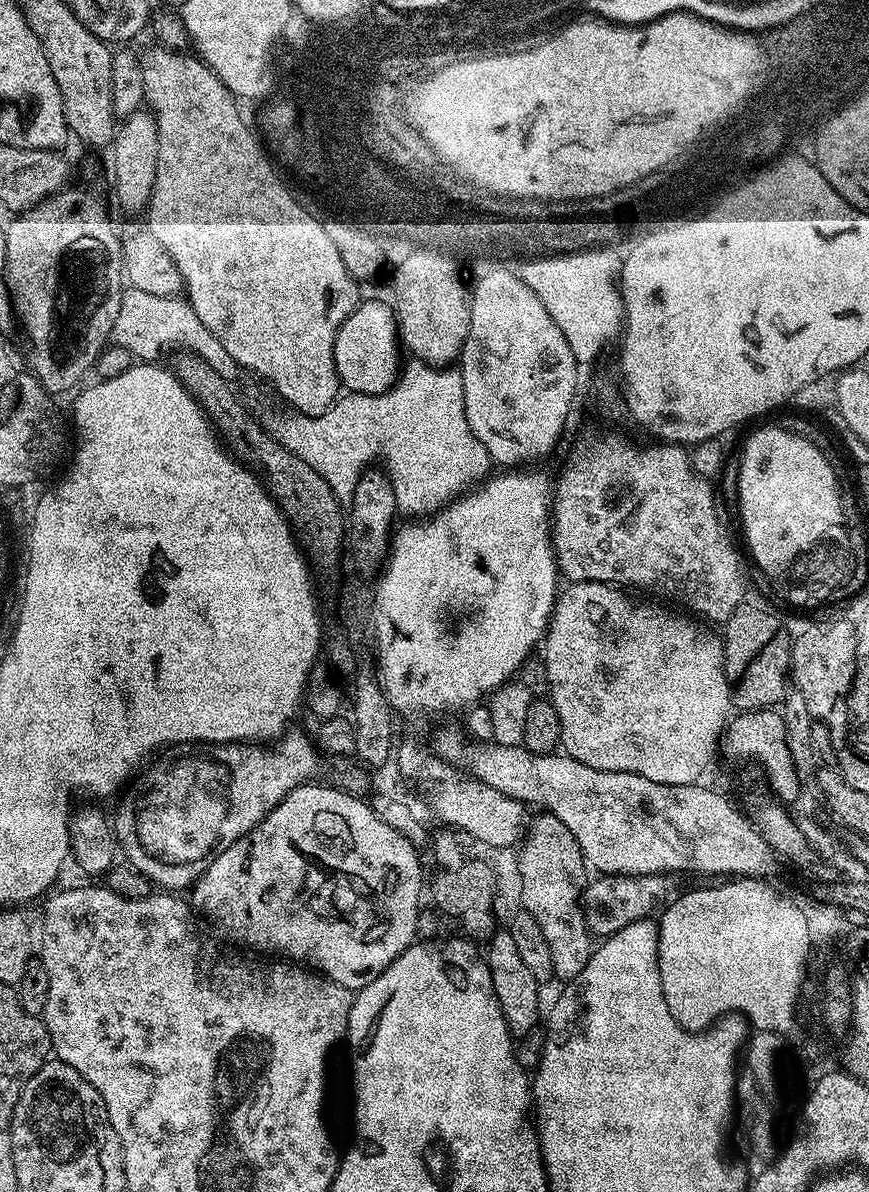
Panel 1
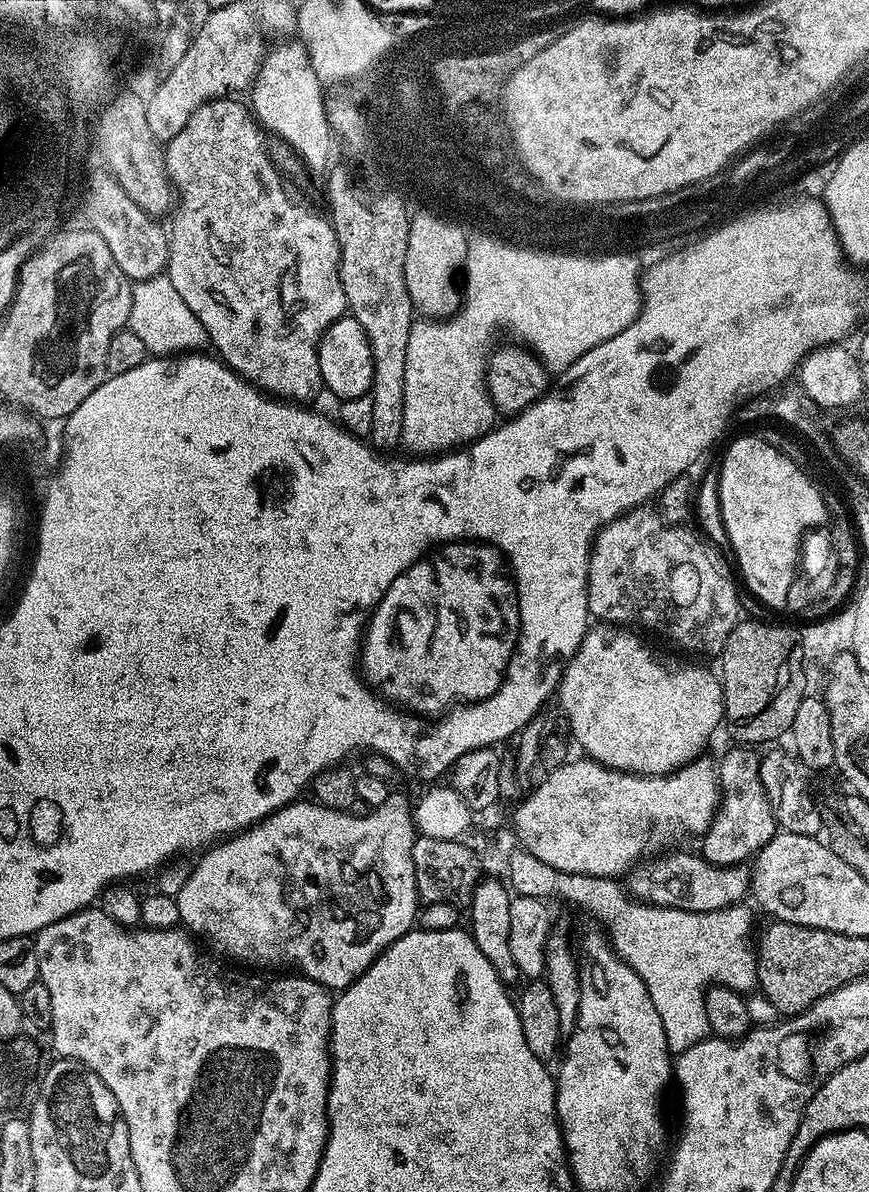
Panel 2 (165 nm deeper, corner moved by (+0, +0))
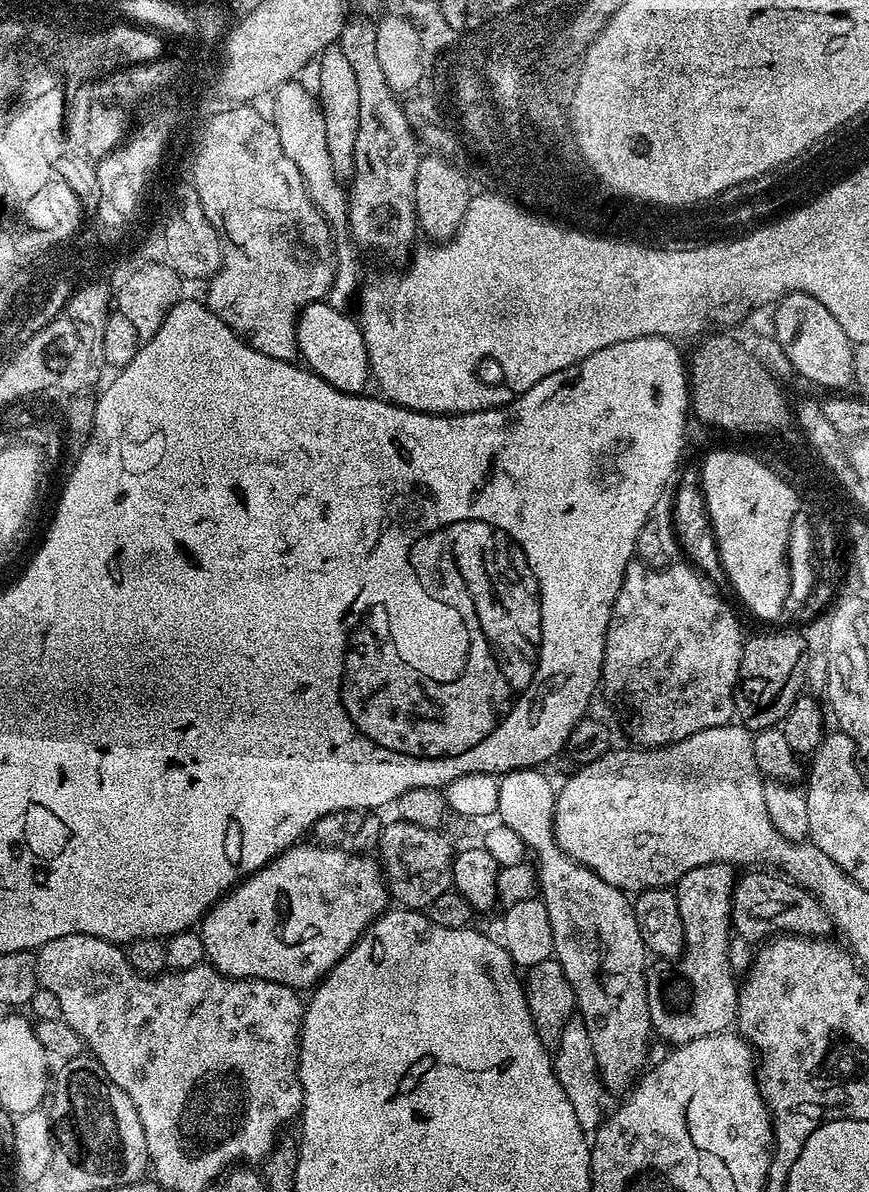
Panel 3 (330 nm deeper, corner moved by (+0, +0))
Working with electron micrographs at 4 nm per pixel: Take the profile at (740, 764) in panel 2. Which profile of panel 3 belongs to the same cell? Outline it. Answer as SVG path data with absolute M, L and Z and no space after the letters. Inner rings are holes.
M707 864L690 870L674 885L684 931L684 949L678 962L652 962L654 964L649 963L646 968L646 1002L652 1030L668 1046L694 1042L694 1038L706 1038L706 1034L727 1032L736 1023L736 1007L740 997L738 976L731 970L727 948L733 931L732 891L737 879L738 872L733 865Z

